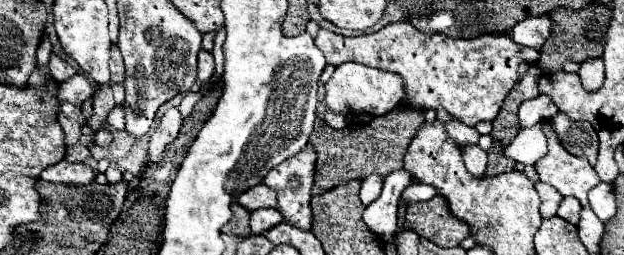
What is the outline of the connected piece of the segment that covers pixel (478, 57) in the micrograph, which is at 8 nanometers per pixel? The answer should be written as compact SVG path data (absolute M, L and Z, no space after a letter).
M408 21L390 23L376 33L362 37L342 37L320 29L314 41L326 61L334 67L354 61L398 73L406 81L404 107L418 111L444 107L452 117L472 127L478 121L494 121L502 101L518 81L518 65L524 61L538 61L540 57L536 49L514 43L508 33L452 39L440 33L424 35Z

